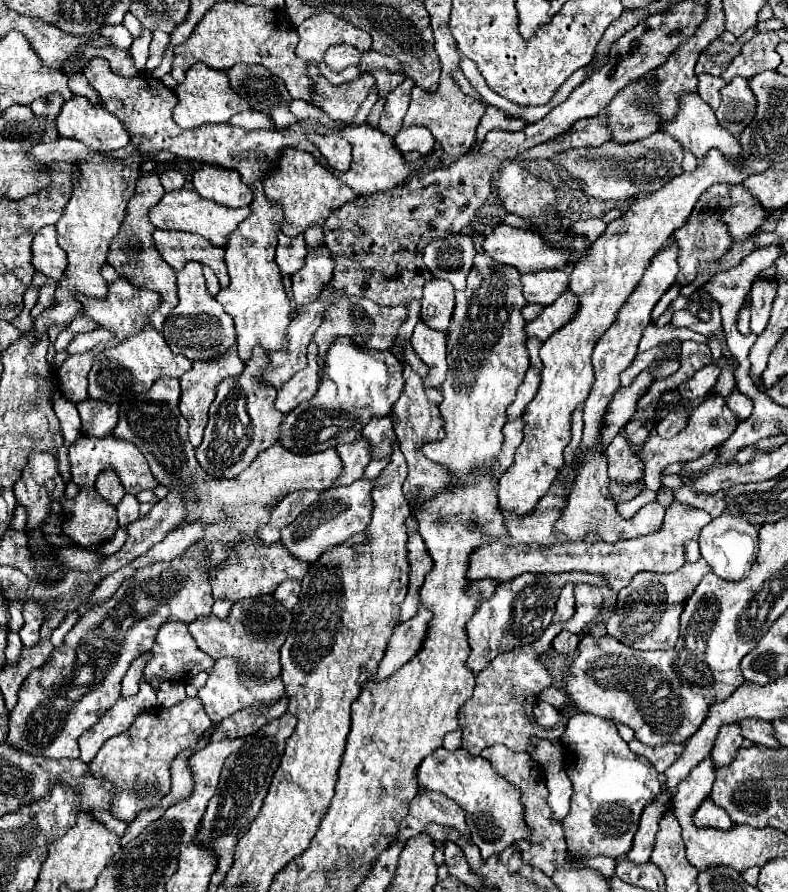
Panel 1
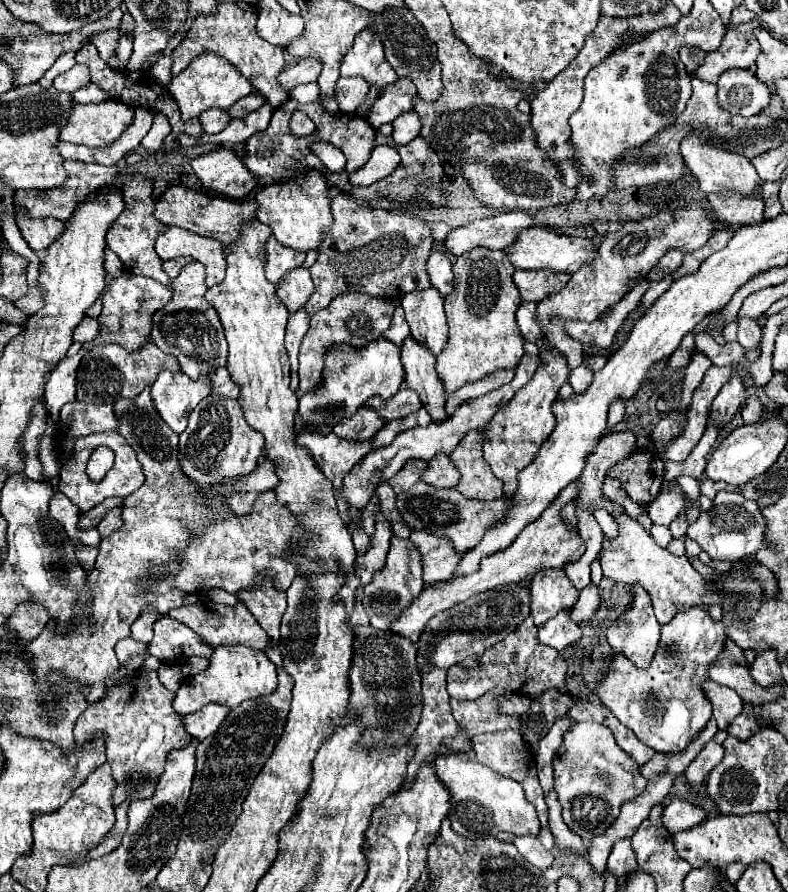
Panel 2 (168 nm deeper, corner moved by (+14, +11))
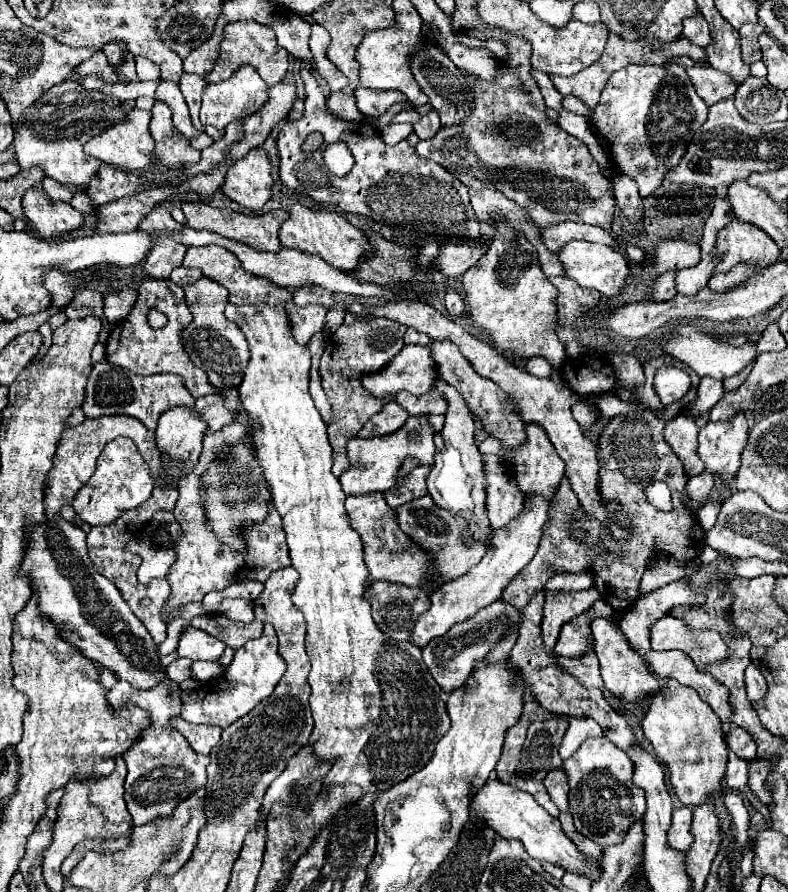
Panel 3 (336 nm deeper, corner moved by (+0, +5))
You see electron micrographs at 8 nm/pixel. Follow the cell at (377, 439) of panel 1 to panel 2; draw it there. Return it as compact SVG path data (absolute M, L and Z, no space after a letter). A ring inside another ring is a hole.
M403 387L399 389L397 395L393 395L391 399L387 399L383 405L375 407L375 411L385 419L385 421L391 421L391 419L403 419L407 417L409 413L413 411L419 411L421 409L421 399L419 399L419 405L417 405L417 393Z

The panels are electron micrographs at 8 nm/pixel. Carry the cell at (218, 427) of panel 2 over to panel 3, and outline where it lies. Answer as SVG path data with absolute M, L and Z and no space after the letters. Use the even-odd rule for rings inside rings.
M233 421L225 429L213 433L213 435L205 435L203 437L203 453L199 457L199 463L195 465L193 473L181 477L181 481L177 483L179 499L177 499L173 515L175 515L177 523L181 525L183 535L179 537L179 541L173 543L173 549L177 553L177 563L171 567L171 571L167 575L167 583L171 587L171 597L169 597L167 605L171 605L171 607L183 607L191 601L201 601L209 591L223 591L225 587L239 583L239 581L245 581L245 579L255 579L255 581L265 583L273 571L291 565L285 533L281 527L281 517L273 505L271 505L269 515L263 523L247 527L243 533L245 541L247 541L247 553L251 553L251 557L239 557L237 553L233 553L227 545L223 545L211 533L211 527L205 521L205 511L201 505L201 489L203 489L201 487L201 473L213 461L217 463L219 457L229 455L229 447L235 445L245 435L245 431L247 431L245 425Z

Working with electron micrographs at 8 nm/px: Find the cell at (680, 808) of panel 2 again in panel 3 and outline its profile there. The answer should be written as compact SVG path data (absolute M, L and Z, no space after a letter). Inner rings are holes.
M679 807L673 811L673 825L667 831L667 845L671 845L671 849L685 853L691 847L691 819L693 811L687 807Z

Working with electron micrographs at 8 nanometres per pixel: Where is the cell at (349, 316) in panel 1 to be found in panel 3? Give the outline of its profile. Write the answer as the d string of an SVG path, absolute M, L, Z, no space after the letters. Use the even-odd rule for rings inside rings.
M351 313L345 315L345 321L343 325L335 331L335 335L331 337L327 349L323 351L323 357L321 357L321 377L323 377L323 389L329 397L329 403L333 407L333 421L329 423L329 443L333 447L333 475L339 479L343 471L347 471L347 441L351 437L357 435L357 431L363 427L363 423L379 413L387 403L395 401L395 397L385 397L385 401L379 401L379 397L371 397L371 393L367 393L361 385L361 377L365 373L377 373L379 369L385 369L389 363L391 363L391 357L395 357L395 353L405 345L403 343L403 335L405 335L407 327L405 325L399 325L397 321L389 321L389 319L377 319L377 317L369 317L367 321L365 319L355 319Z

